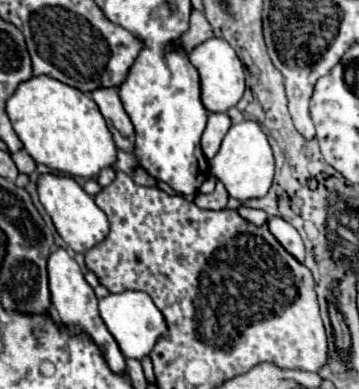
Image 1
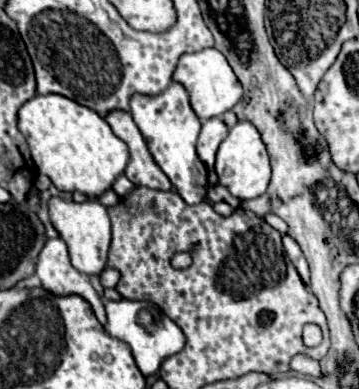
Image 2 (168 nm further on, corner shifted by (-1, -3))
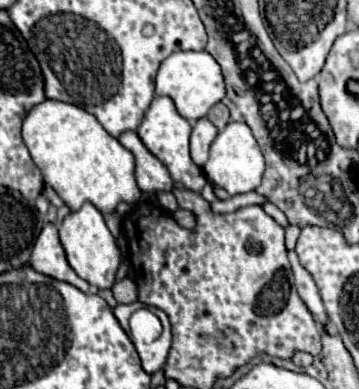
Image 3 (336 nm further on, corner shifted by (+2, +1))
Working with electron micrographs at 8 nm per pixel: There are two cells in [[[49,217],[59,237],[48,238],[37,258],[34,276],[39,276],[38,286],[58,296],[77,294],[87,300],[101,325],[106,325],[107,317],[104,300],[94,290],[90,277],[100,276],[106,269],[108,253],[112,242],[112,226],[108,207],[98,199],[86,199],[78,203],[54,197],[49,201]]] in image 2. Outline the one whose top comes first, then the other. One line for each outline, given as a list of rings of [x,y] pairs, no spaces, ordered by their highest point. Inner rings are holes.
[[[54,197],[49,201],[49,217],[59,237],[67,245],[70,262],[74,268],[87,277],[100,276],[107,267],[112,242],[112,226],[108,216],[108,207],[98,202],[98,199],[86,199],[78,203]]]
[[[60,237],[47,239],[45,246],[43,246],[37,258],[34,276],[35,278],[39,276],[41,282],[38,282],[38,286],[44,288],[44,290],[49,290],[49,292],[53,292],[53,294],[57,294],[58,296],[77,294],[77,296],[81,296],[81,298],[87,300],[100,324],[106,325],[107,317],[103,298],[94,290],[90,283],[90,277],[81,274],[81,272],[76,270],[73,264],[71,264],[67,245]]]

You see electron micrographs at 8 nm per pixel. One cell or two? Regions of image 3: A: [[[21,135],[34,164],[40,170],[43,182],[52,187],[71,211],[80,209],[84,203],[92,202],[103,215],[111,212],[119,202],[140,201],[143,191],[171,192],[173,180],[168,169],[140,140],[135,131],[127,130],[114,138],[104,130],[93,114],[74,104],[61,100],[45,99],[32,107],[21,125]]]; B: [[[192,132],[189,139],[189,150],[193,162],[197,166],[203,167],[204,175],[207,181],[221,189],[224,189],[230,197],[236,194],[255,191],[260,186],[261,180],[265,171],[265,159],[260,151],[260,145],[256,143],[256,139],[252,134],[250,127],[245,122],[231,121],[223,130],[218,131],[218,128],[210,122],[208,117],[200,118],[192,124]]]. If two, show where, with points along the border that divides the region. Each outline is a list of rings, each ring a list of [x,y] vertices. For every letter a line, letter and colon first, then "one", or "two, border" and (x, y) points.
A: two, border (117, 141), (133, 156), (134, 178), (142, 191)
B: two, border (219, 131), (211, 141), (207, 160), (203, 167)

